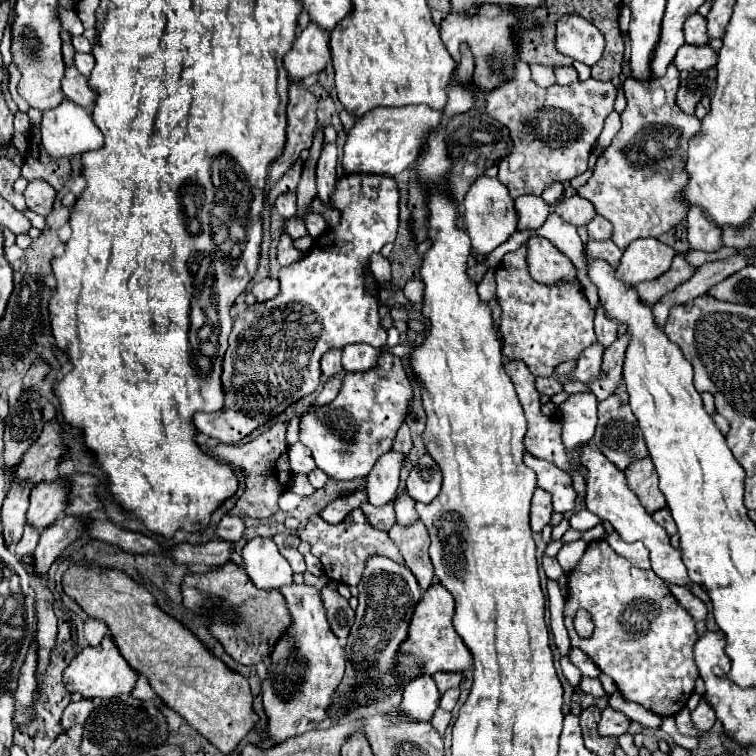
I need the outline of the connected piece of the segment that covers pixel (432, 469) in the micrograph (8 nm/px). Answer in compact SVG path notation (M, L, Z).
M424 454L418 458L416 466L410 470L408 478L406 478L406 492L414 498L414 500L434 500L434 496L438 494L438 488L442 484L442 472L438 468L438 464L434 464L434 460Z

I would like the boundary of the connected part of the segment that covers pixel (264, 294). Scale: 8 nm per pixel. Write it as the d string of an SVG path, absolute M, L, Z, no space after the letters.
M264 278L252 286L252 292L254 292L256 300L260 300L260 302L270 300L278 294L278 280L276 278Z

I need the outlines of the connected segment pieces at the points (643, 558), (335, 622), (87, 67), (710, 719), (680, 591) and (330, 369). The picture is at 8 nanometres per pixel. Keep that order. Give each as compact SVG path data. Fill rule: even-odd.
M616 532L610 536L604 536L606 542L610 542L610 546L616 550L616 554L624 556L626 560L630 560L636 568L650 568L650 558L648 558L648 550L642 542L634 542L634 544L626 544Z
M328 586L322 588L322 600L324 600L326 618L330 622L332 632L340 640L346 640L350 634L350 626L354 624L354 610L350 608L346 598L342 598L336 590L332 590Z
M76 52L76 54L74 54L74 64L76 64L76 68L78 68L84 76L90 76L90 72L92 72L92 68L94 68L94 56L92 56L92 54L80 54L80 52Z
M702 698L700 700L700 704L690 712L690 716L692 716L692 720L694 720L694 726L696 726L696 730L702 734L702 732L708 732L712 726L714 726L714 722L716 722L716 714L714 714L714 710L708 706L708 702Z
M672 584L672 586L668 586L668 588L670 588L670 592L674 594L674 598L692 614L692 618L694 618L696 622L700 622L700 620L706 618L706 614L708 614L706 604L704 604L700 598L696 598L688 588L682 588L682 586L676 586L676 584Z
M330 350L326 352L326 356L322 356L322 374L326 378L330 376L336 376L336 374L342 374L342 350Z

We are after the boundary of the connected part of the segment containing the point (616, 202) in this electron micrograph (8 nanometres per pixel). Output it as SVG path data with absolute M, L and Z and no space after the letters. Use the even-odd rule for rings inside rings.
M670 64L666 76L662 76L654 82L638 82L638 80L624 82L628 106L620 114L622 128L614 136L612 144L598 156L596 168L594 168L588 184L584 184L578 190L580 196L586 196L594 204L594 208L600 216L604 216L606 220L612 222L612 226L614 226L612 242L620 250L626 250L628 244L638 238L648 238L648 236L656 238L656 236L668 232L680 220L684 220L688 214L686 208L682 208L682 204L674 204L674 192L678 192L678 188L682 188L682 184L686 182L686 172L682 172L682 164L686 164L686 146L688 146L690 136L694 132L698 132L700 120L696 116L686 116L676 106L674 96L676 96L678 82L680 82L678 76L680 76L678 68L674 64Z

